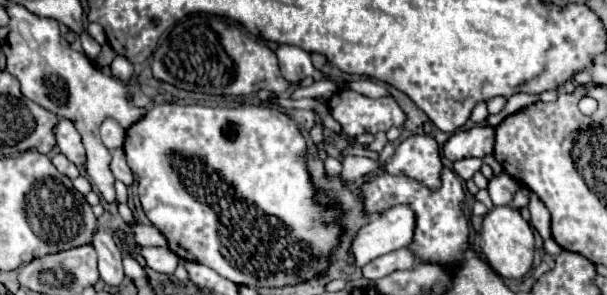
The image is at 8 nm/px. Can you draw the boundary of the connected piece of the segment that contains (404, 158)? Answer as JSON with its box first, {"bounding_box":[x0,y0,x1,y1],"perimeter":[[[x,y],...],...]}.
{"bounding_box":[386,136,442,188],"perimeter":[[[412,136],[404,140],[396,154],[388,160],[386,170],[390,174],[406,174],[426,184],[428,188],[440,188],[442,160],[438,154],[438,144],[430,136]]]}

